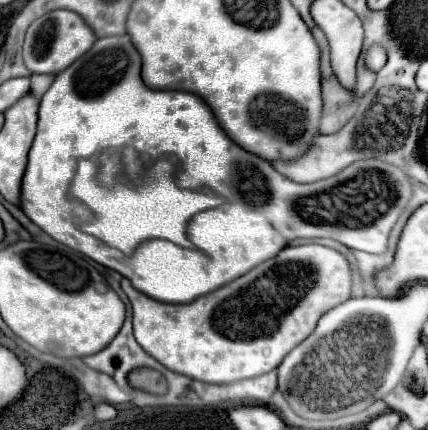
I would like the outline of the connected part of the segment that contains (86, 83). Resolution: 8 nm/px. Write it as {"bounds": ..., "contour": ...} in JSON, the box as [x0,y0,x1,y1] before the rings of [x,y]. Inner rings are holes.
{"bounds":[21,34,411,304],"contour":[[[123,34],[123,36],[99,38],[99,40],[93,44],[93,48],[91,48],[85,56],[81,56],[81,58],[75,60],[67,70],[63,70],[61,74],[55,76],[55,82],[51,84],[51,88],[49,88],[49,90],[45,92],[45,96],[41,98],[37,136],[35,136],[33,146],[31,146],[31,150],[29,150],[29,164],[27,164],[27,170],[25,170],[25,176],[23,176],[23,186],[21,186],[21,210],[27,214],[27,218],[29,218],[33,224],[37,224],[37,226],[39,226],[43,232],[47,232],[53,240],[57,240],[57,242],[69,246],[71,250],[77,250],[77,252],[89,256],[91,260],[99,262],[99,264],[105,266],[105,268],[111,268],[111,270],[119,272],[121,276],[129,278],[135,290],[147,294],[147,296],[151,296],[151,298],[155,298],[155,300],[159,300],[159,302],[169,302],[169,304],[187,304],[187,302],[193,302],[195,298],[199,298],[199,296],[203,296],[203,294],[209,294],[209,292],[213,292],[213,290],[225,286],[225,284],[229,284],[231,280],[235,280],[235,278],[247,274],[251,268],[259,266],[261,262],[265,262],[265,260],[277,256],[277,252],[279,252],[281,248],[285,248],[285,246],[287,246],[291,240],[295,240],[295,238],[333,238],[333,240],[345,244],[345,246],[351,248],[351,250],[363,250],[363,252],[371,252],[371,254],[383,254],[383,252],[387,250],[387,236],[389,236],[391,228],[395,226],[397,218],[401,216],[403,208],[407,206],[409,198],[411,198],[411,180],[409,180],[409,176],[407,176],[401,168],[397,168],[397,166],[393,166],[393,164],[389,164],[389,162],[383,162],[383,160],[359,160],[359,162],[347,166],[347,168],[345,168],[343,172],[339,172],[337,176],[333,176],[333,178],[329,178],[329,180],[315,182],[315,184],[295,184],[295,182],[287,180],[285,176],[279,176],[279,172],[277,172],[267,160],[257,158],[257,156],[251,156],[249,152],[243,152],[243,148],[239,148],[235,142],[231,142],[229,136],[219,128],[219,124],[217,124],[213,112],[209,110],[209,106],[207,106],[199,96],[189,94],[189,92],[181,92],[181,90],[151,90],[151,88],[147,88],[147,86],[143,84],[143,80],[141,80],[141,56],[139,56],[139,52],[135,52],[135,46],[131,44],[131,38],[129,38],[127,34]],[[127,146],[135,148],[139,154],[149,155],[152,159],[154,159],[154,153],[175,152],[175,156],[177,156],[179,162],[181,162],[179,168],[177,168],[177,174],[175,174],[175,182],[179,184],[179,188],[191,188],[191,190],[203,190],[203,188],[207,188],[207,190],[215,192],[217,196],[223,196],[223,200],[225,200],[227,204],[223,204],[223,206],[219,206],[219,208],[213,208],[213,210],[203,210],[203,212],[197,214],[197,218],[193,218],[191,224],[189,224],[189,240],[191,240],[193,246],[197,246],[197,250],[183,250],[183,248],[179,248],[179,246],[173,246],[173,244],[167,242],[167,240],[147,240],[147,242],[139,244],[139,248],[135,250],[135,256],[123,256],[121,252],[115,252],[115,248],[107,248],[101,240],[95,240],[93,236],[87,236],[85,232],[81,232],[79,226],[81,226],[83,222],[91,220],[91,212],[89,212],[83,204],[79,204],[79,200],[75,200],[75,198],[69,194],[69,192],[71,192],[71,190],[69,190],[69,184],[71,184],[71,180],[73,180],[77,162],[79,162],[81,158],[91,158],[91,160],[95,160],[95,162],[99,164],[99,180],[103,180],[103,184],[111,184],[111,180],[119,180],[119,176],[121,176],[119,154],[115,154],[117,150],[113,150],[113,148],[123,150],[123,148],[127,148]]]}

